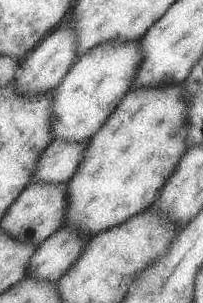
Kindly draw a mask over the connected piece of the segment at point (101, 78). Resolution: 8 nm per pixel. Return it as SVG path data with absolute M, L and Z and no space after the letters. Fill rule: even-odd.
M142 38L108 40L95 45L77 59L62 78L62 83L54 90L50 121L55 138L75 142L88 141L91 135L106 123L111 113L131 90L138 75L143 60L140 39Z

